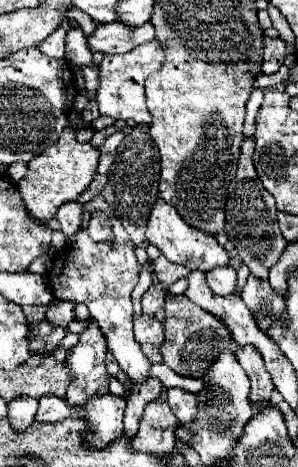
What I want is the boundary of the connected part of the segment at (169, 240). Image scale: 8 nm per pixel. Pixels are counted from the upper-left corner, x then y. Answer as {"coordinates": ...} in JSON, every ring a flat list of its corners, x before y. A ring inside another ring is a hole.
{"coordinates":[[162,198,156,200,148,224,146,224,146,238,150,244,158,246,162,250,162,254,174,262,174,264,182,264,188,270,212,270,216,266,224,266,228,264,228,252,216,242,216,238,212,234,204,234,200,230,192,230,192,226,188,226,180,214,176,212,174,206,170,206,168,202,164,202]]}

